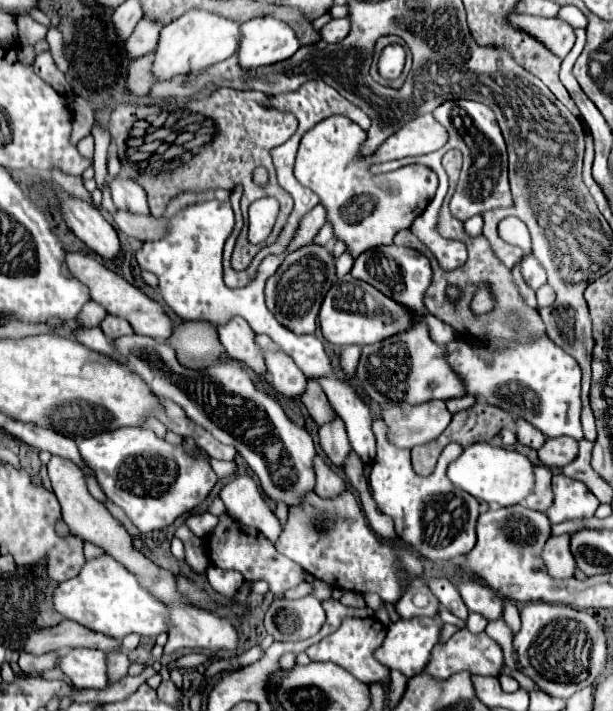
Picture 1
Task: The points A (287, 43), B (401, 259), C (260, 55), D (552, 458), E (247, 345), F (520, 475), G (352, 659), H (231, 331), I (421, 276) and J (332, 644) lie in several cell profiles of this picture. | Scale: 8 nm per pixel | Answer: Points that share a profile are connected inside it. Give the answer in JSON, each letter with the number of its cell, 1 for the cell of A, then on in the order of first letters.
{"A":1,"B":2,"C":1,"D":3,"E":4,"F":5,"G":6,"H":4,"I":2,"J":6}

